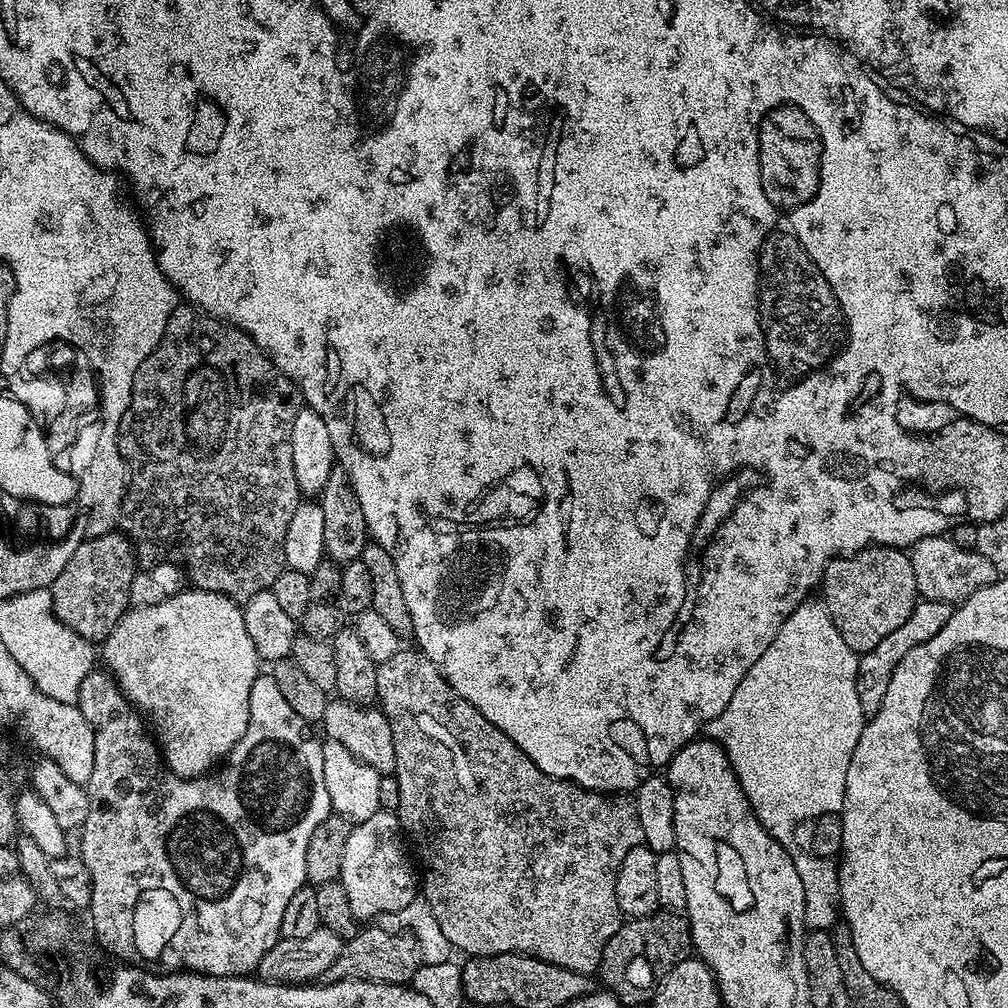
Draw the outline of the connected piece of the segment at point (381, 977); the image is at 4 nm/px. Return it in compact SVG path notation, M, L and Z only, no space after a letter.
M364 926L356 931L341 947L338 958L334 958L330 968L323 974L326 984L336 984L339 980L369 980L381 984L403 984L411 981L412 975L422 963L415 938L407 931L387 932L379 926Z

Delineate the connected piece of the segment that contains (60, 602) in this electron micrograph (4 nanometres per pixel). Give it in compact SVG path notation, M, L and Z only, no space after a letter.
M113 530L100 537L90 537L70 554L70 562L62 569L62 574L54 578L51 586L53 612L62 623L81 635L86 641L103 642L114 630L116 623L129 611L128 591L138 571L138 557L128 537L119 530Z

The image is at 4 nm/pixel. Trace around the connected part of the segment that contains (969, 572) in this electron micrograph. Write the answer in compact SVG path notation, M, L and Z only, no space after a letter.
M947 535L922 538L912 545L910 555L917 593L925 600L941 600L956 606L998 579L998 574L988 559L982 558L982 554L976 550L962 550L962 546L954 546Z

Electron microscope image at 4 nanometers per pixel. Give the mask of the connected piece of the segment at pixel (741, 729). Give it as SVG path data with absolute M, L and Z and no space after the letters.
M809 598L800 603L798 610L782 622L782 630L774 637L774 642L766 646L762 658L746 670L742 682L738 682L738 690L730 697L730 702L718 718L714 718L706 725L706 736L709 740L715 740L722 746L722 750L728 756L730 766L746 794L746 798L752 807L752 813L762 822L762 826L775 840L781 842L791 841L794 834L794 826L803 820L816 820L827 812L839 813L844 807L844 791L846 790L846 770L850 770L850 758L854 758L854 746L858 746L858 738L862 738L862 730L866 723L866 717L862 710L862 702L858 702L858 690L856 689L856 675L858 674L858 662L860 656L846 642L842 642L842 634L834 626L834 622L828 617L828 607L824 605L823 599Z

